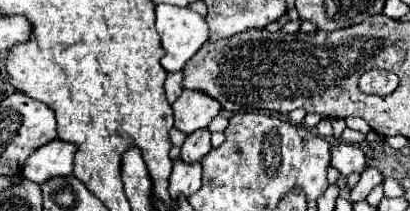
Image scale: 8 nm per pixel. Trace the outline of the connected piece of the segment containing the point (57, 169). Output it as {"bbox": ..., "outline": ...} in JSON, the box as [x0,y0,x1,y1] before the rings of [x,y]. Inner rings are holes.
{"bbox":[22,140,74,184],"outline":[[[54,140],[52,144],[46,144],[46,148],[38,148],[38,152],[26,160],[22,176],[36,184],[44,184],[56,176],[70,176],[72,164],[74,144],[62,144],[60,140]]]}

